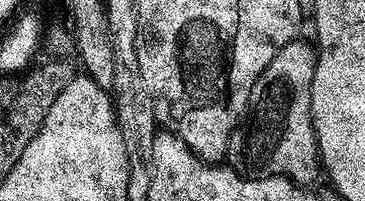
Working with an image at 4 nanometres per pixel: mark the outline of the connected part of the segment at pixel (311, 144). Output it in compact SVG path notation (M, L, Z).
M296 41L282 47L253 85L249 118L246 120L247 132L244 133L243 144L239 147L240 164L238 163L248 176L268 179L274 175L284 175L286 179L293 179L300 185L311 185L321 175L319 142L315 136L315 122L311 112L311 79L315 76L317 51L308 43Z

